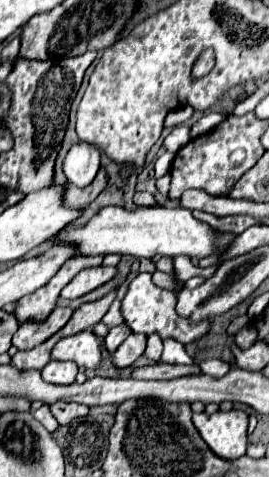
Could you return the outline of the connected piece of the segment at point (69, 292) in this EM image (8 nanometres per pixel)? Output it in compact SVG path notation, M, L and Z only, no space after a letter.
M91 267L91 269L83 269L79 275L73 277L71 283L67 283L61 289L61 297L63 299L77 299L85 293L89 293L91 289L103 285L105 281L109 281L115 275L115 267Z

